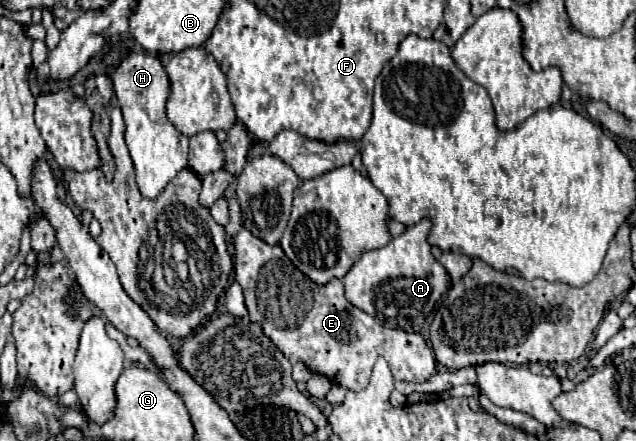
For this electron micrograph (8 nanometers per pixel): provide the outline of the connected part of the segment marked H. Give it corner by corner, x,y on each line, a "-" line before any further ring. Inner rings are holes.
129,50
113,72
113,86
117,102
123,110
127,126
125,142
135,164
139,190
147,198
157,198
167,186
167,182
187,166
189,152
189,138
183,136
167,120
167,98
169,98
167,72
157,56

